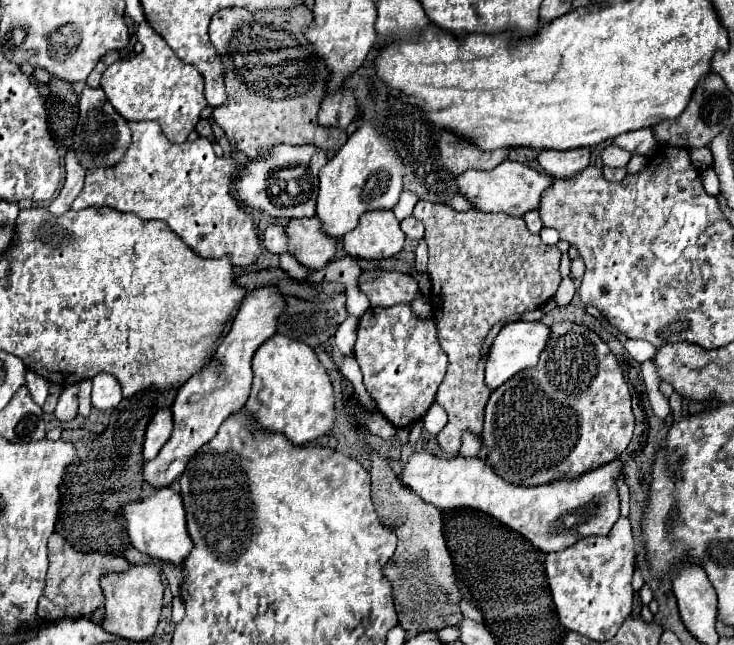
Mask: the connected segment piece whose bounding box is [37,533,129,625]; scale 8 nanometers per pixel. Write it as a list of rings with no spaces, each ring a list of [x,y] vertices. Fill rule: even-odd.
[[[53,533],[49,537],[49,571],[47,571],[47,585],[43,591],[43,597],[39,599],[37,607],[37,621],[41,625],[53,623],[59,619],[75,619],[93,613],[97,607],[103,605],[103,589],[101,589],[101,577],[107,575],[107,571],[127,571],[129,561],[119,559],[101,559],[101,555],[89,555],[75,551],[59,533]]]

